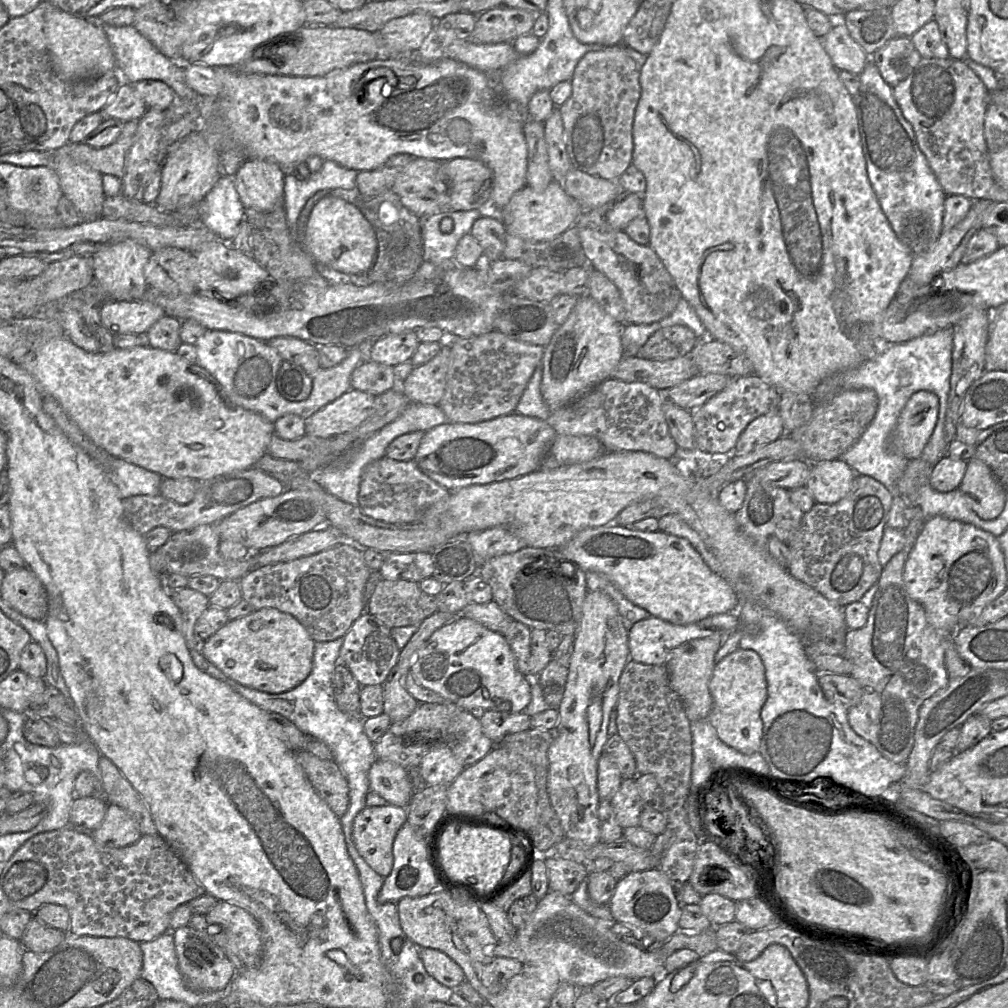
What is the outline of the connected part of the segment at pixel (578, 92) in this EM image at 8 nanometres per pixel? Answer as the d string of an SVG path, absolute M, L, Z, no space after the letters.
M623 43L590 51L580 59L571 80L572 94L559 107L572 167L617 180L632 164L633 121L641 96L640 71Z

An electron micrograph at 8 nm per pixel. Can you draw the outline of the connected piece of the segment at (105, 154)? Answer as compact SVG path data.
M126 121L119 137L112 144L93 148L85 142L68 142L51 154L67 156L103 174L111 174L122 179L126 156L131 149L138 130L138 121Z

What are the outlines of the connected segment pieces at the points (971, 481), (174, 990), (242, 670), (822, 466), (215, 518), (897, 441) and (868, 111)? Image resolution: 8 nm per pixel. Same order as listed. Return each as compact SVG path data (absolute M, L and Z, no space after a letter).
M974 456L967 461L964 477L958 487L972 510L984 520L993 520L1002 512L1006 491L992 470Z
M172 932L139 943L143 960L140 977L150 982L155 988L158 998L182 1001L189 1006L205 1006L226 998L230 994L230 984L217 991L195 991L186 986L179 972Z
M263 608L229 620L201 645L203 656L232 680L255 690L281 694L299 686L312 671L314 644L307 630L290 614Z
M842 458L810 464L805 487L816 503L834 504L848 494L856 473Z
M253 466L246 470L200 481L194 499L188 504L178 504L161 494L136 495L123 499L124 517L129 525L141 535L159 526L168 528L172 533L181 532L205 524L219 523L237 510L258 500L276 497L285 489L286 486L281 482Z
M926 390L915 392L903 408L890 438L889 445L892 450L908 460L920 457L935 428L938 411L939 398L936 394Z
M871 60L859 76L859 91L853 98L869 181L897 238L914 255L922 253L930 249L942 234L944 201L947 194L920 150L911 124L903 117L893 96L893 87L884 81L878 67Z

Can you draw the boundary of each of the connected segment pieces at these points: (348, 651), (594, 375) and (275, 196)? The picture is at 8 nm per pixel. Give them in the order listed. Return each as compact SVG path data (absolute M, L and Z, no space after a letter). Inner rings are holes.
M365 611L343 638L340 662L348 667L361 686L383 685L397 664L401 652L391 636L390 629Z
M588 295L579 297L577 304L566 321L559 325L549 344L543 347L540 391L551 413L572 403L611 377L612 372L624 357L621 343L621 330L623 325L617 323Z
M247 158L233 175L245 209L267 213L283 206L285 175L274 162Z

